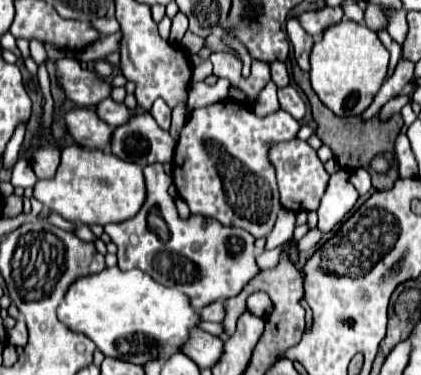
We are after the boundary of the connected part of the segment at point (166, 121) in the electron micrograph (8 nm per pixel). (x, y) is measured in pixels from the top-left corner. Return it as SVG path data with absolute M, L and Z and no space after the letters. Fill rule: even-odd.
M157 100L151 108L151 116L155 118L155 122L163 128L163 130L169 130L169 124L171 124L171 110L169 106L165 106L163 100Z

